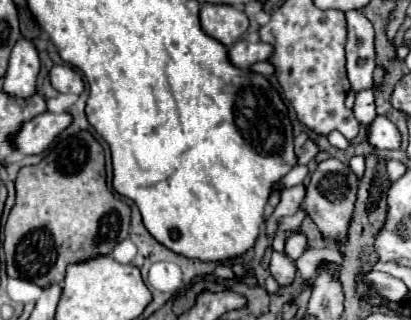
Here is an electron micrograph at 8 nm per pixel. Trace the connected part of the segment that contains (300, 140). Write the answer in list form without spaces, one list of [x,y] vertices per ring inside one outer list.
[[[301,132],[295,138],[295,156],[297,156],[297,164],[307,164],[311,158],[315,158],[319,152],[319,148],[313,144],[313,140],[309,140],[309,136],[305,132]]]

